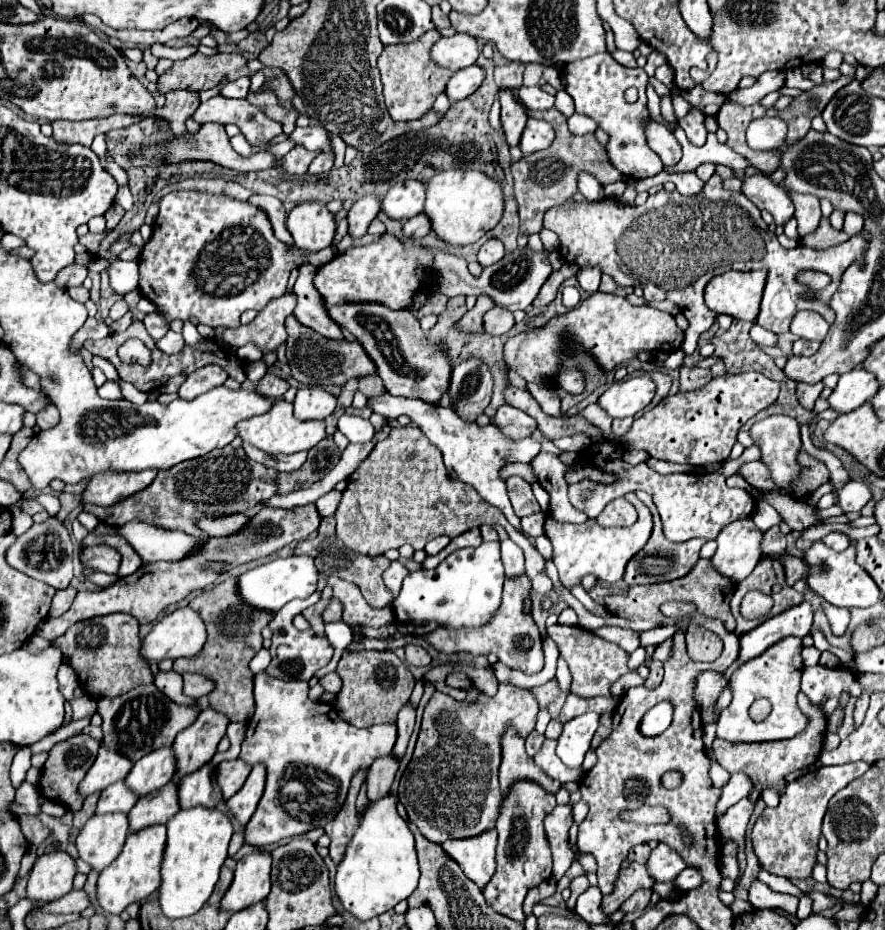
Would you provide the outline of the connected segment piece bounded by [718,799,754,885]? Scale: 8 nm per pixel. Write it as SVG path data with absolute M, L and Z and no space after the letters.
M742 799L740 803L732 805L720 819L718 819L718 833L722 837L724 843L728 841L734 841L738 845L738 867L740 867L740 873L736 877L736 885L742 881L742 875L744 875L744 869L746 869L746 853L744 853L744 837L746 837L746 827L748 827L748 821L750 821L750 815L752 815L752 803L748 799Z

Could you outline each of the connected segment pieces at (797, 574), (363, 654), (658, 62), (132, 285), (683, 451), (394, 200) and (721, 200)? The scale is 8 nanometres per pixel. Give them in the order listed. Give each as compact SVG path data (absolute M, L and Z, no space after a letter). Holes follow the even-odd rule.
M788 553L782 555L772 555L772 557L782 557L782 563L786 565L786 583L794 585L796 581L806 581L810 575L810 565L800 559L800 557L792 557Z
M344 651L336 673L342 679L338 693L338 715L354 727L370 727L378 723L396 723L398 711L408 703L416 679L402 659L392 651Z
M654 50L648 57L647 57L647 63L644 67L644 70L646 71L647 75L649 77L653 77L655 70L666 63L666 57L663 53L660 53L659 51Z
M98 257L90 263L90 267L104 269L108 273L110 287L118 295L126 295L126 293L134 291L138 285L138 263L136 261L122 261L122 259L110 261L110 259Z
M762 373L716 377L702 389L670 395L642 417L636 417L634 425L622 439L622 445L626 445L626 449L644 449L650 457L672 463L720 463L728 459L740 427L758 411L772 405L778 393L780 383Z
M402 181L394 185L382 199L382 211L396 221L406 221L422 213L424 205L424 183Z
M712 175L710 181L704 187L704 193L696 195L696 197L684 197L678 191L658 191L654 197L648 197L648 201L640 207L626 207L616 199L604 199L596 205L586 205L586 203L572 203L572 205L558 205L554 209L550 209L544 217L544 227L554 231L560 239L560 255L566 259L566 251L568 257L578 265L578 267L600 267L602 273L608 273L614 277L614 281L620 287L636 287L640 285L644 289L644 299L646 301L672 301L680 307L680 311L686 315L690 327L684 333L684 343L682 349L686 355L692 355L698 349L698 339L700 333L704 333L716 313L712 309L706 307L704 303L704 287L706 283L724 273L724 271L756 271L756 269L766 269L768 271L768 281L766 281L766 297L762 299L760 305L760 315L756 319L758 325L762 325L764 329L772 331L772 333L788 333L790 331L790 323L794 319L794 315L802 309L812 309L816 313L820 313L828 323L834 321L834 311L830 309L830 299L832 295L838 291L838 283L842 273L846 271L846 267L856 261L858 257L862 257L862 251L866 249L866 243L860 235L850 237L848 241L844 241L842 245L836 245L834 249L826 249L826 251L816 251L816 249L806 249L802 245L794 247L794 249L784 249L776 235L772 231L768 231L768 225L762 221L760 217L760 209L744 195L744 193L728 193L720 187L722 177L720 175ZM800 269L818 269L824 271L832 277L832 283L814 295L814 299L806 299L806 287L794 283L794 273L798 273Z

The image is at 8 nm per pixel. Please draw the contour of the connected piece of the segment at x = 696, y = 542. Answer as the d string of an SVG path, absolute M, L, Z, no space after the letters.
M638 491L638 497L644 501L644 505L652 511L652 517L654 517L654 529L652 529L652 535L648 539L648 543L644 545L644 549L640 549L640 553L636 553L630 563L626 565L626 571L624 571L624 583L626 585L646 585L646 583L662 583L662 581L672 581L672 579L678 579L678 577L684 577L692 567L694 563L698 561L698 553L700 553L700 547L706 543L702 539L690 539L690 541L684 541L684 543L672 543L672 541L666 541L666 537L662 537L662 525L660 525L660 517L658 517L658 511L656 511L656 505L652 503L652 497L644 491Z

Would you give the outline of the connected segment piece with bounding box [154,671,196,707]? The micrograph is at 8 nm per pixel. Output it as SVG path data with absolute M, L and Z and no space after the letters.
M158 671L158 675L154 677L154 685L156 685L170 701L174 701L176 705L194 707L194 703L196 703L192 697L186 697L186 695L182 693L182 675L178 675L176 671L168 671L168 673Z

